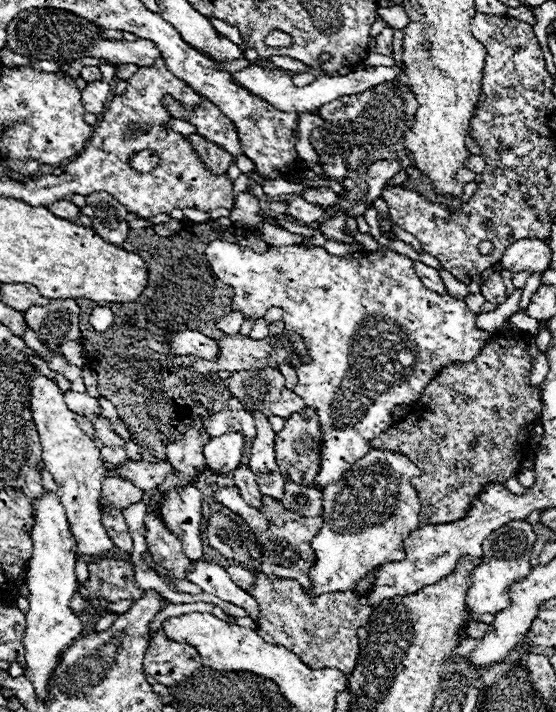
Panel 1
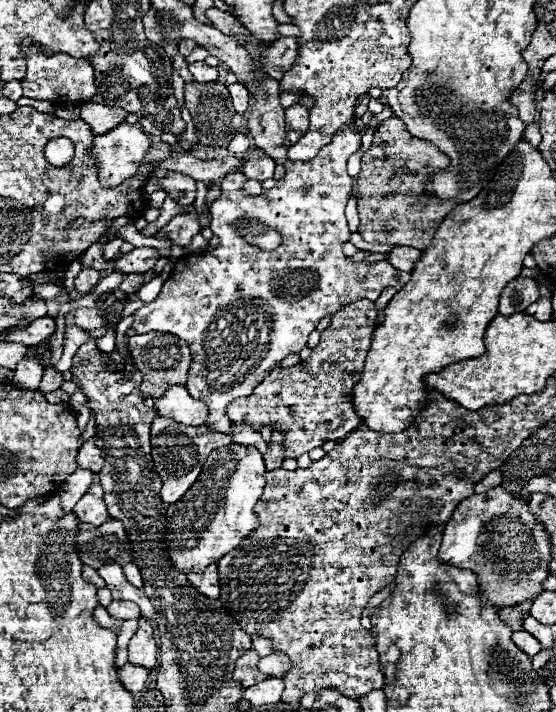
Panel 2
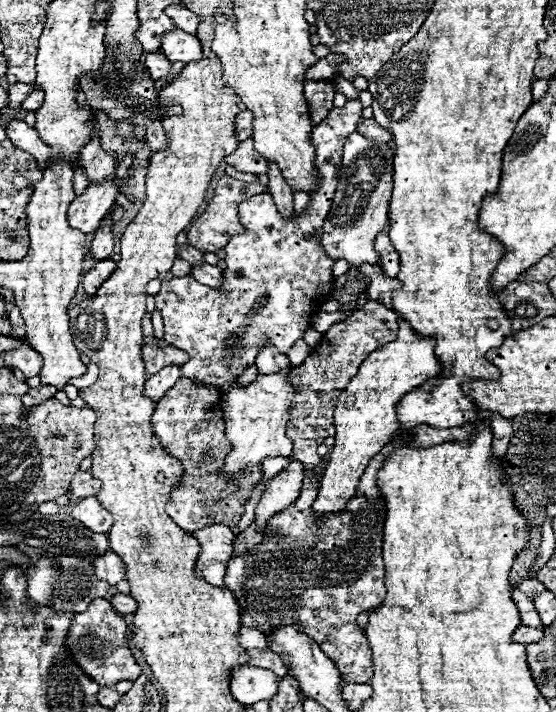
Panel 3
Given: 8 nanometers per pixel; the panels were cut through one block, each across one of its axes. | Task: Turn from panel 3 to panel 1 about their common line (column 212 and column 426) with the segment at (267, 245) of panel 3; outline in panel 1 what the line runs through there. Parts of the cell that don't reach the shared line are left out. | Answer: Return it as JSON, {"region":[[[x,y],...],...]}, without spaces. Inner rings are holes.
{"region":[[[214,240],[206,246],[206,258],[217,278],[234,288],[232,310],[238,310],[244,318],[258,320],[272,306],[282,308],[284,334],[298,332],[306,354],[314,360],[314,364],[298,364],[294,368],[298,376],[294,392],[306,406],[318,408],[320,414],[324,446],[320,472],[314,480],[316,486],[336,482],[344,470],[372,450],[368,442],[394,424],[390,414],[396,404],[414,404],[426,384],[448,362],[472,360],[492,336],[476,328],[476,314],[468,310],[464,300],[424,288],[414,270],[414,260],[394,250],[336,256],[318,246],[272,246],[268,252],[257,254],[234,242]]]}

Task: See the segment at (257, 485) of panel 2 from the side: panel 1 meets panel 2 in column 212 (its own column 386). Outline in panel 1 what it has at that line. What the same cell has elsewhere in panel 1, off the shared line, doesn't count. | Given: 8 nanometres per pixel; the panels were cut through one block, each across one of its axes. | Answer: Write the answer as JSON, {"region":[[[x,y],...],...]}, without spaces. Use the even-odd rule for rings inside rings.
{"region":[[[370,450],[344,472],[344,478],[320,488],[324,492],[324,524],[312,540],[316,564],[308,576],[314,590],[306,590],[306,594],[320,596],[324,592],[352,590],[354,582],[372,568],[392,560],[404,560],[402,538],[420,528],[420,500],[410,484],[414,476],[422,476],[422,470],[408,456]]]}

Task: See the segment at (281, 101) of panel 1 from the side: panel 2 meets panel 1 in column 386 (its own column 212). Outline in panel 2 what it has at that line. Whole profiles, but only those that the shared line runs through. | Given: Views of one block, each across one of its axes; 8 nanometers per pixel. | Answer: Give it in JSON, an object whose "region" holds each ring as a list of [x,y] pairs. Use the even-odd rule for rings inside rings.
{"region":[[[192,62],[190,72],[196,82],[216,82],[218,80],[218,68],[208,66],[204,62]]]}

